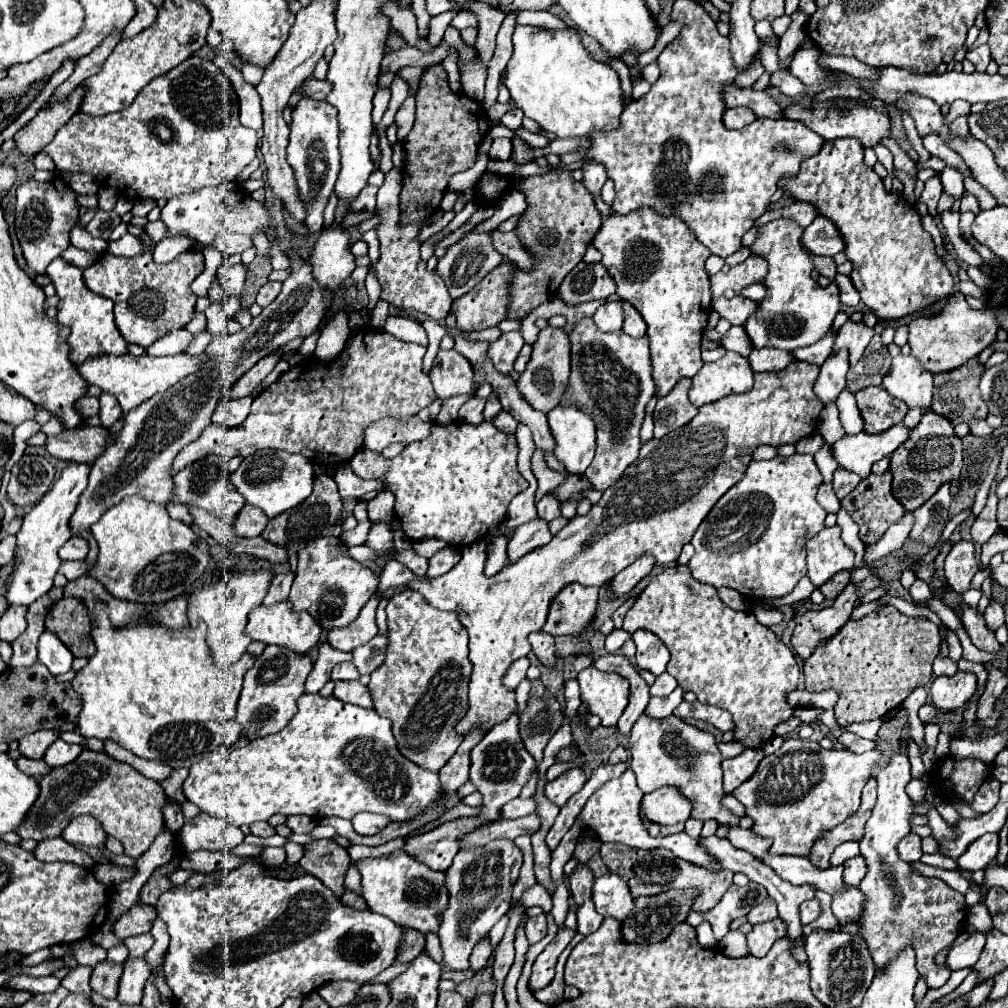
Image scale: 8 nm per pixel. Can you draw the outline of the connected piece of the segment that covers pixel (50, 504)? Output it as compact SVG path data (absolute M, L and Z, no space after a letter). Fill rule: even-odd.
M69 462L69 466L63 470L61 478L51 486L51 490L25 514L23 524L17 532L17 564L15 572L7 578L7 602L9 604L33 604L37 598L49 592L53 586L53 576L61 564L57 550L63 546L69 538L69 518L75 512L77 500L81 492L87 488L91 466Z

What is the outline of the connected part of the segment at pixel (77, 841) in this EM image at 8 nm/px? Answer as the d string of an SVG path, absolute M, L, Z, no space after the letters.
M79 816L79 818L71 820L71 824L63 830L63 838L75 846L105 848L107 832L103 830L103 826L95 818Z

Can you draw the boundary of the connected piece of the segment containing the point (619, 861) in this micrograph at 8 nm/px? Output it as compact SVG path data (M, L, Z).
M603 844L599 854L601 854L605 866L613 874L621 876L627 882L627 886L635 898L655 896L655 894L661 894L667 890L697 890L699 894L693 898L693 906L691 906L695 912L709 912L713 906L719 904L719 900L723 898L727 888L733 884L731 882L733 872L707 870L699 864L677 858L675 854L671 854L671 850L665 850L665 848L639 850L639 848L631 848L631 846L607 846L607 844Z

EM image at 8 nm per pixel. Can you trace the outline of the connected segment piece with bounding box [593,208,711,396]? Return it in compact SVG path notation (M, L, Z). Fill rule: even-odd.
M639 208L631 210L629 214L613 214L611 218L605 218L597 232L597 238L593 238L593 244L595 242L597 250L603 254L601 264L607 268L607 272L617 284L619 298L633 304L647 322L647 338L651 342L651 362L657 396L665 396L675 386L675 380L683 376L693 378L695 372L699 372L699 368L703 366L699 342L703 338L711 312L709 276L703 264L711 252L695 238L695 234L685 226L681 218L659 216L651 208Z

